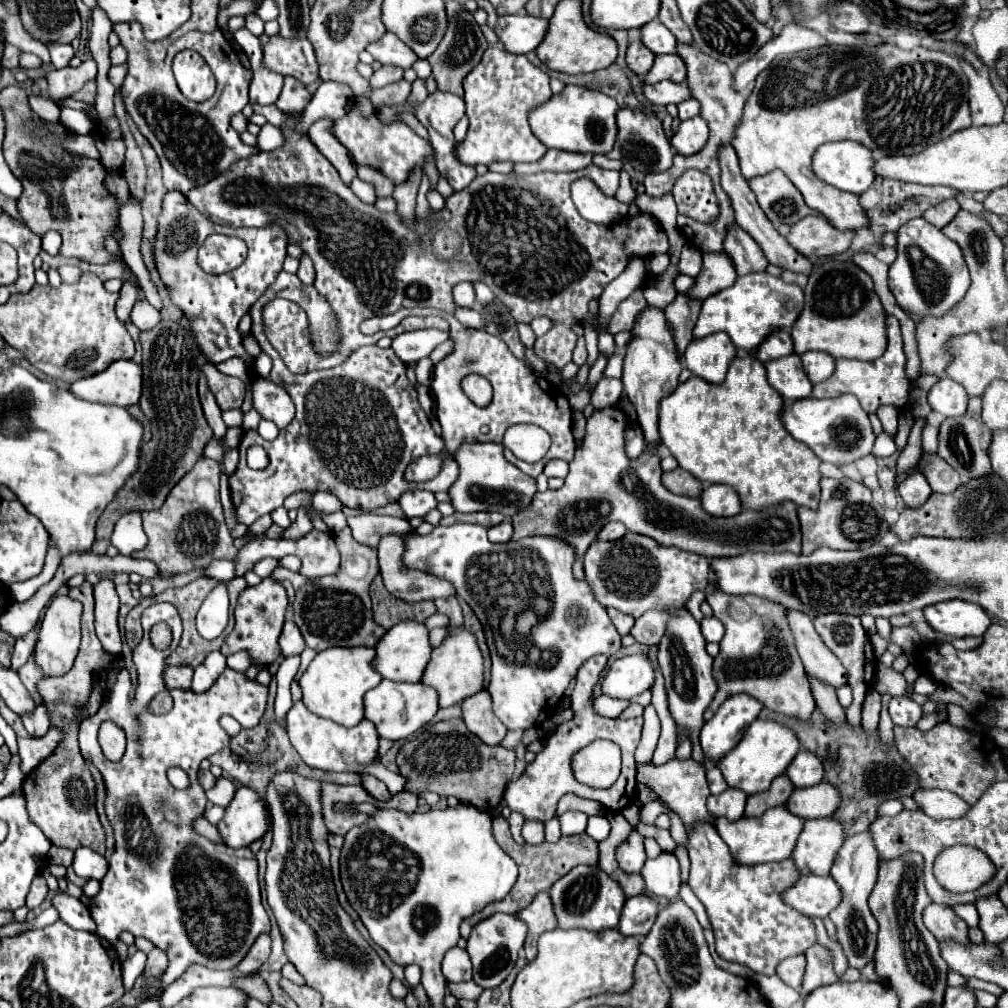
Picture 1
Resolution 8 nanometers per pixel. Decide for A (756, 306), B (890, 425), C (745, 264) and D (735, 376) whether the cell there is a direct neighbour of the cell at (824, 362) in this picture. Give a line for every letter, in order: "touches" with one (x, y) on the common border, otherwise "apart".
A: apart
B: apart
C: apart
D: apart

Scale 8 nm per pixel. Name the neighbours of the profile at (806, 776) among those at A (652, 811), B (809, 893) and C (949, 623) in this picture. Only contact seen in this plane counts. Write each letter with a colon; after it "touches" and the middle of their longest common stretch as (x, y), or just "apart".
A: apart
B: apart
C: apart

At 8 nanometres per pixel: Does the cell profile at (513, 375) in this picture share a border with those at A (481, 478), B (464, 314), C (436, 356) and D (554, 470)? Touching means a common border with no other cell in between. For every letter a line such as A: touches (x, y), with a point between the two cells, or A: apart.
A: touches (516, 466)
B: touches (465, 324)
C: touches (447, 354)
D: touches (554, 458)

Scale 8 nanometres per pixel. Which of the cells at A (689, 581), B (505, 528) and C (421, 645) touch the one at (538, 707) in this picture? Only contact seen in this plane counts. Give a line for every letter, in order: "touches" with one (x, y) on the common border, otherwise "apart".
A: touches (594, 594)
B: touches (494, 542)
C: apart

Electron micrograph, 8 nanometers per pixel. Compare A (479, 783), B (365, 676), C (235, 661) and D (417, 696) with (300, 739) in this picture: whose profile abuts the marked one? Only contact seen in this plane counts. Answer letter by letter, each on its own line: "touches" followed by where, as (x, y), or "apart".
A: touches (405, 778)
B: touches (329, 718)
C: apart
D: touches (374, 725)

